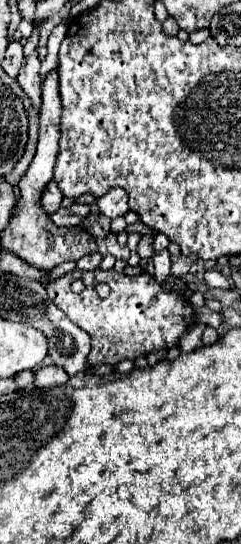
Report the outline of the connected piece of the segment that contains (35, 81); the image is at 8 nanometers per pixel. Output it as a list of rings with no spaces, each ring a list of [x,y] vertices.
[[[35,26],[33,34],[29,36],[27,44],[23,46],[23,66],[19,70],[17,82],[25,90],[25,94],[31,98],[33,106],[41,106],[41,78],[39,78],[39,68],[41,62],[37,58],[37,42],[39,42],[39,26]]]

